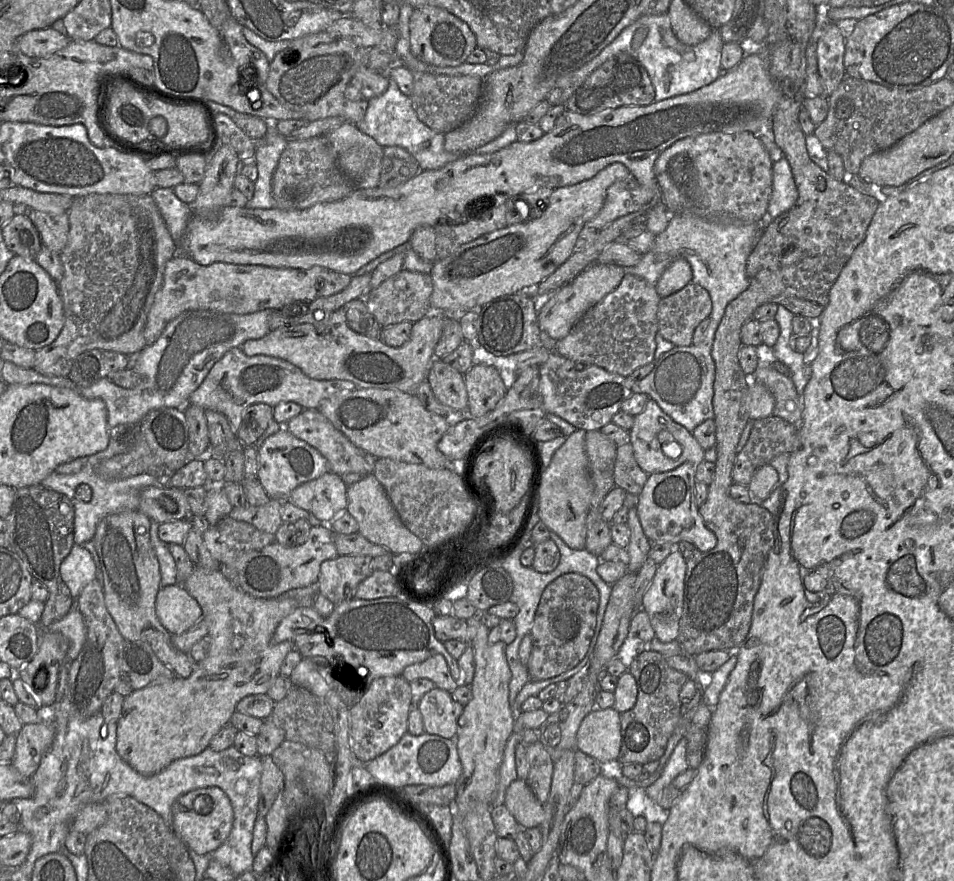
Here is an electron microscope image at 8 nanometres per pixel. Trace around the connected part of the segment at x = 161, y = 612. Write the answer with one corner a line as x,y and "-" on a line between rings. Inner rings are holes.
182,584
160,588
156,597
156,614
173,636
182,634
203,618
200,604

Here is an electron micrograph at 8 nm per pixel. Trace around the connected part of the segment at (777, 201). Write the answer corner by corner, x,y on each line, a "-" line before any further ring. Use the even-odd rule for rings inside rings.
783,156
773,163
772,192
767,207
766,222
790,210
798,198
792,170

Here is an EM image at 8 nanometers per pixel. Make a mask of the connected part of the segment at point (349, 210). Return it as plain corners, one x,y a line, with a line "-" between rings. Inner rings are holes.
767,43
758,47
757,49
750,49
746,53
742,61
730,71
722,71
721,75
711,84
701,87
690,93
677,95
671,98
664,99
658,102
652,102
647,106
622,106
613,109
605,109
599,113
593,115
582,115
565,109
563,114
557,119
555,127
548,133
532,142
520,142
515,141
509,146
502,148
496,152
490,154
475,155
473,153
465,153
466,155
461,156
445,165
444,167
437,170
421,170
412,179
394,187
394,188
381,188
379,186
367,189
355,189
355,191
348,197
333,201
317,203
311,207
304,209
295,210
282,210
278,208
272,209
251,209
251,208
240,208
225,206
219,210
215,215
209,216
192,216
189,221
183,240
182,240
182,252
191,257
195,262
200,265
210,265
215,262
225,262
240,265
263,265
275,268
298,268
308,269
312,266
319,265
329,271
341,272
353,276
361,267
368,264
381,254
394,249
397,246
409,241
414,230
420,226
432,226
434,227
441,221
449,221
455,219
462,219
462,221
468,221
469,211
475,204
482,204
483,201
497,202
497,200
508,197
517,197
523,193
540,188
547,187
551,189
557,189
560,187
571,186
582,181
588,180
594,177
605,167
615,162
622,163
625,165
631,175
637,180
640,185
648,187
657,187
658,183
654,172
654,164
658,156
668,147
670,147
676,141
695,136
699,134
711,133
711,132
741,132
747,131
753,135
758,135
760,131
768,129
768,125
772,125
773,130
773,114
780,98
780,89
778,84
772,78
770,74
770,48

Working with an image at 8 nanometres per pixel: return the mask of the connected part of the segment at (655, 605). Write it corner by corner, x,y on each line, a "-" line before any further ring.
674,549
667,558
657,566
651,584
646,590
641,607
649,616
655,636
661,642
677,640
679,622
683,613
685,576
687,565
679,549

